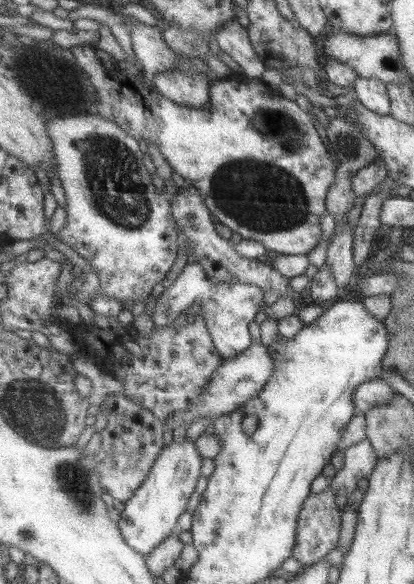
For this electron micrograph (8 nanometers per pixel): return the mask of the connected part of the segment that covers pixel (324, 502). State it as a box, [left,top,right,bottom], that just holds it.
[292,487,343,566]

